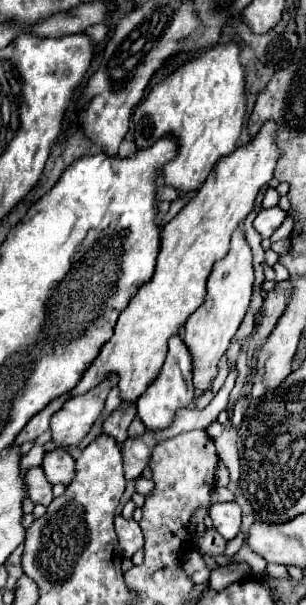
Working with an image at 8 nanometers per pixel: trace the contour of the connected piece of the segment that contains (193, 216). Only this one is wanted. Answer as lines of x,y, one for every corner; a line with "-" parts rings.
266,122
250,144
234,150
226,158
220,158
218,166
196,196
162,230
154,276
150,282
140,286
130,304
120,312
114,336
104,344
100,356
88,368
82,382
72,388
72,396
86,394
98,386
108,372
116,372
120,376
121,406
125,406
134,404
158,378
166,360
168,338
178,334
190,314
194,314
194,310
206,300
206,280
212,266
228,254
234,226
244,222
244,218
252,212
260,188
272,180
274,166
280,156
274,144
276,128
278,126
274,122

